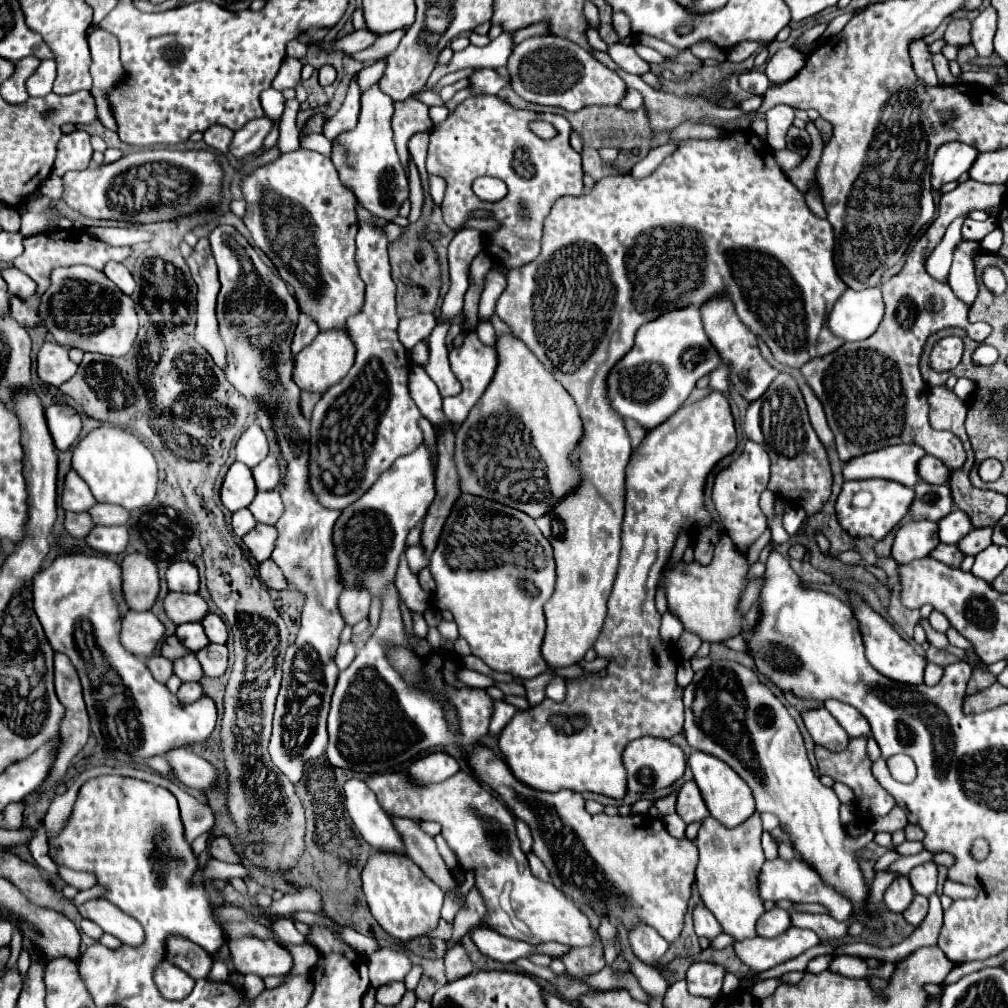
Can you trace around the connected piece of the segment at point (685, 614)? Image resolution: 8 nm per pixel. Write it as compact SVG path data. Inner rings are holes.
M725 534L725 548L717 546L713 552L713 560L709 566L701 566L699 562L683 564L679 562L675 568L663 574L663 586L667 592L669 608L683 622L685 630L697 632L701 640L707 642L725 642L743 632L743 616L739 612L739 600L745 590L747 580L747 560L741 552L735 552L735 544L731 544Z

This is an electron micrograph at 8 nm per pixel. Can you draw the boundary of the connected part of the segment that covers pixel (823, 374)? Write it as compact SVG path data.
M967 180L955 190L943 194L939 216L913 246L903 270L881 286L885 316L879 330L863 342L845 342L833 354L811 360L801 368L805 382L823 404L841 462L885 446L911 442L921 444L927 454L941 458L951 470L959 470L965 464L967 454L961 440L951 432L933 430L929 424L927 384L921 378L919 360L931 334L949 326L967 326L967 304L973 304L979 288L973 258L980 252L980 244L961 240L956 247L949 273L951 288L933 280L925 272L925 258L941 242L947 226L957 216L969 214L973 210L991 210L996 217L1005 190L1005 184L979 184L975 180Z

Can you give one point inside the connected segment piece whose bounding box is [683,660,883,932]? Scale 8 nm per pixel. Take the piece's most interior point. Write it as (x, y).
(729, 712)

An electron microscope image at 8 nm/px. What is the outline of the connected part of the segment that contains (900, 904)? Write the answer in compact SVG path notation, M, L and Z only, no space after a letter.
M905 876L895 878L891 882L891 886L885 890L885 906L891 912L903 912L911 904L913 896L915 896L915 890L913 890L911 882Z

